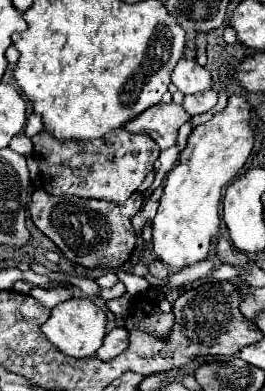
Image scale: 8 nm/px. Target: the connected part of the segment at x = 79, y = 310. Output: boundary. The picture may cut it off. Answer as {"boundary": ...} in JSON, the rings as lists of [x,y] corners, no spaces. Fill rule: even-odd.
{"boundary":[[[70,298],[52,308],[50,318],[42,324],[42,332],[62,354],[74,358],[88,358],[94,356],[96,350],[102,346],[106,334],[106,314],[86,298]]]}

